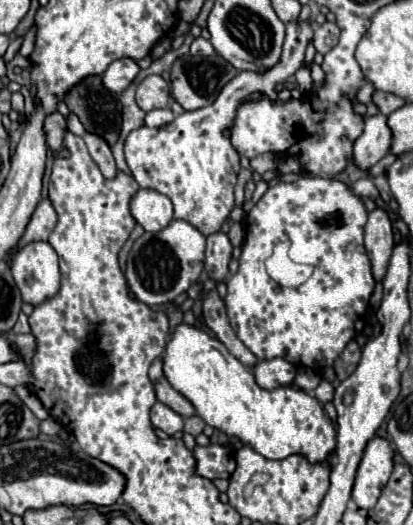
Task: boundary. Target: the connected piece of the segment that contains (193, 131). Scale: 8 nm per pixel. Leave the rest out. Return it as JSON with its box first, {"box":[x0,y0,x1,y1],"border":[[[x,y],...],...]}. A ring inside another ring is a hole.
{"box":[124,21,312,235],"border":[[[310,21],[288,23],[282,57],[280,63],[276,63],[276,67],[270,67],[268,71],[262,73],[256,71],[238,73],[222,89],[222,93],[212,105],[196,111],[186,111],[164,127],[134,129],[124,143],[124,153],[126,153],[126,163],[138,185],[166,195],[174,203],[174,219],[188,221],[204,235],[220,231],[222,223],[234,209],[234,185],[240,173],[240,155],[232,147],[230,139],[222,135],[222,131],[232,125],[236,105],[244,97],[256,91],[276,97],[274,87],[282,81],[288,81],[304,63],[304,51],[310,39],[312,39]]]}

